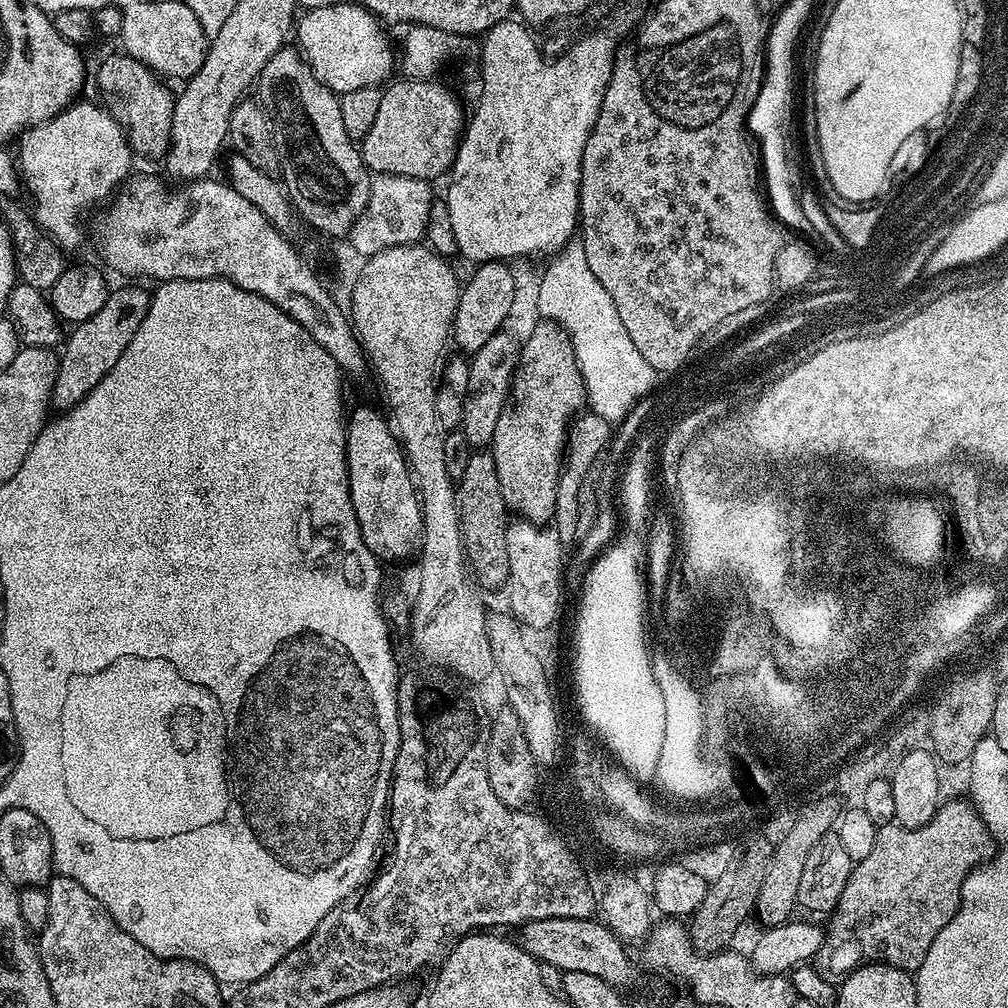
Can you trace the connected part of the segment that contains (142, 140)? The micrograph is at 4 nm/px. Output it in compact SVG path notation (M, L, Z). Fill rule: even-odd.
M117 50L113 56L106 57L96 68L96 84L100 87L101 96L99 99L109 114L123 126L124 133L128 135L128 145L137 157L163 157L168 146L174 92L159 82L164 83L158 79L157 73L123 50Z

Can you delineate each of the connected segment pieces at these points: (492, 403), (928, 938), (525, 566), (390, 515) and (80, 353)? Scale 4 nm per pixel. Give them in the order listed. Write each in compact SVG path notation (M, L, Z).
M497 330L490 338L490 342L486 342L486 346L482 346L482 350L478 350L471 357L469 363L469 394L465 398L464 413L461 414L459 431L464 431L464 440L468 444L478 444L480 446L483 442L491 441L494 432L494 426L498 422L498 418L502 414L504 405L507 401L510 391L512 377L515 373L518 363L518 340L512 336L507 336L507 331Z
M945 799L937 808L934 818L926 826L921 828L904 828L895 822L890 824L882 824L877 827L876 837L874 838L874 847L870 850L870 854L866 854L866 858L855 861L852 866L852 873L849 875L849 881L846 882L845 889L842 890L841 897L830 915L827 917L826 931L824 934L824 944L820 948L818 957L818 967L821 972L832 978L840 978L845 974L853 972L854 969L860 967L861 964L869 962L883 962L885 964L893 964L896 968L902 968L905 972L915 973L917 968L922 966L922 961L926 958L926 953L930 950L930 942L934 942L934 938L938 938L938 930L942 930L942 926L946 926L946 922L950 922L950 918L954 918L956 907L960 904L960 891L962 890L962 882L968 877L968 874L985 864L987 860L991 860L998 851L997 841L994 839L992 831L984 825L982 818L976 813L974 807L967 799L964 800L948 800Z
M523 518L509 523L506 534L509 555L507 607L521 625L547 630L555 622L560 612L560 567L564 564L560 549L560 533L551 527L532 524Z
M364 404L353 412L351 409L347 417L344 457L348 463L350 502L358 518L358 530L362 530L362 542L376 559L408 562L416 555L412 547L422 543L424 510L404 449L389 417L381 409L380 412Z
M113 287L108 293L106 303L102 310L86 322L75 325L71 329L72 333L67 333L63 341L62 349L58 356L56 365L56 381L52 391L52 404L60 407L60 410L67 410L75 404L84 400L102 378L122 358L122 350L130 346L130 338L134 338L134 333L138 331L138 326L142 324L142 318L146 316L148 301L150 299L149 289L144 288L116 288Z

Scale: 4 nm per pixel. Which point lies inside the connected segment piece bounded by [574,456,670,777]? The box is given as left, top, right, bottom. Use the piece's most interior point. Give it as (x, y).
(612, 680)

